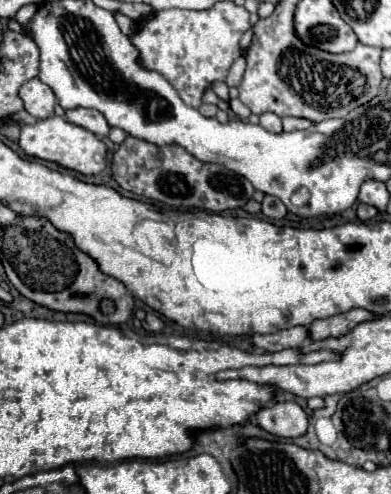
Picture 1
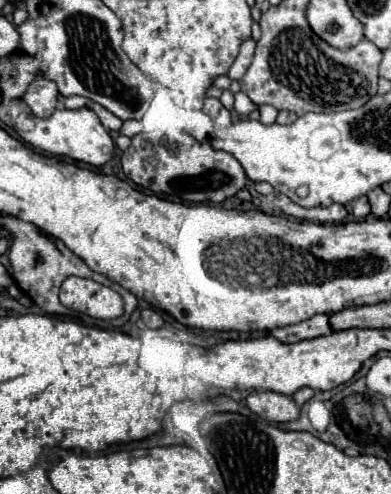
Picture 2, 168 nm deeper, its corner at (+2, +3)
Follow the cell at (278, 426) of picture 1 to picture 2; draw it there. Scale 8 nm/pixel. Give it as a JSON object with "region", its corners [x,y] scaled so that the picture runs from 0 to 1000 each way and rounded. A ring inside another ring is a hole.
{"region":[[[665,791],[629,804],[629,820],[665,844],[696,856],[731,856],[762,848],[762,820],[752,808],[701,791]]]}

